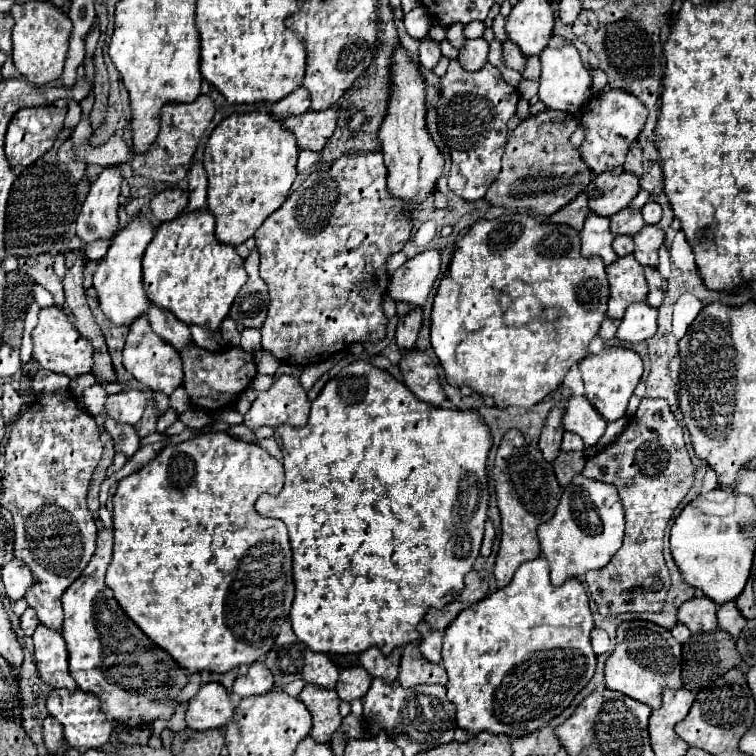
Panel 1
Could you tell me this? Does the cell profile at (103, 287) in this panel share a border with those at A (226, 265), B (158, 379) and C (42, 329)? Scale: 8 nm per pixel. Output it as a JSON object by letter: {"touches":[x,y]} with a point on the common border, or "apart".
{"A":{"touches":[142,268]},"B":{"touches":[137,318]},"C":"apart"}

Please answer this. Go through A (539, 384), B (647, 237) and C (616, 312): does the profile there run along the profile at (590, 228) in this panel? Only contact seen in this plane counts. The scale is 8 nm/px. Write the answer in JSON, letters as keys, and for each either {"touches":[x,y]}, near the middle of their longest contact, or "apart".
{"A":{"touches":[588,256]},"B":"apart","C":{"touches":[612,262]}}

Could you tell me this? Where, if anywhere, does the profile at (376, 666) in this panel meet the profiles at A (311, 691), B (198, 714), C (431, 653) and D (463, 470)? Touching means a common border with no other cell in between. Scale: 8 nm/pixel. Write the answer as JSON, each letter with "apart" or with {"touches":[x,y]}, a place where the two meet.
{"A":"apart","B":"apart","C":"apart","D":{"touches":[380,649]}}

